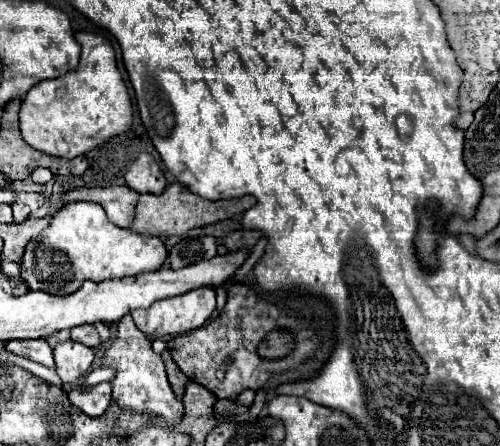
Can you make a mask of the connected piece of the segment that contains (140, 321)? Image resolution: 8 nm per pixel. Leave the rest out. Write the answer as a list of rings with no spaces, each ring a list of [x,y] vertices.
[[[203,286],[203,288],[195,288],[191,292],[185,292],[181,296],[159,300],[149,310],[135,310],[135,312],[131,312],[131,316],[133,316],[133,322],[137,324],[137,328],[145,336],[163,338],[163,336],[181,336],[195,328],[201,328],[205,324],[205,320],[213,314],[213,310],[215,310],[215,290],[209,286]]]

